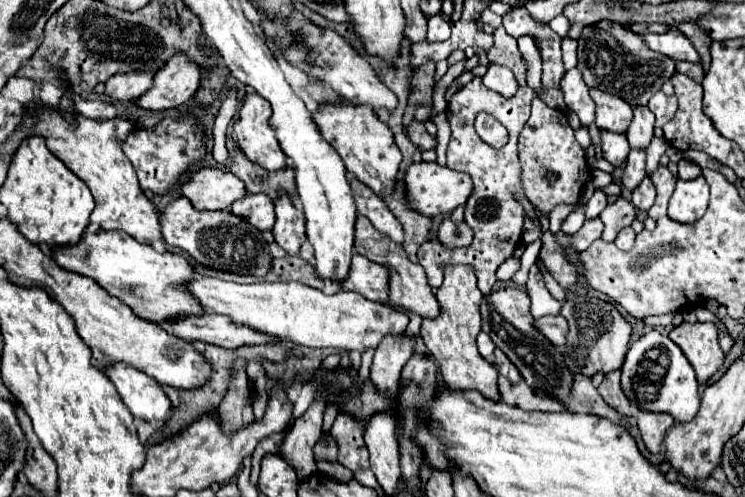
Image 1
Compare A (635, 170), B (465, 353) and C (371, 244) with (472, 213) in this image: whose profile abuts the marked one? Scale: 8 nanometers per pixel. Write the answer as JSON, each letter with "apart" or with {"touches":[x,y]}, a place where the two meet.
{"A":"apart","B":{"touches":[462,264]},"C":{"touches":[425,274]}}

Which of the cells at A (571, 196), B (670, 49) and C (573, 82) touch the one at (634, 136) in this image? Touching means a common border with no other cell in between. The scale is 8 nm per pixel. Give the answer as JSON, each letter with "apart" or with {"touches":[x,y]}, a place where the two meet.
{"A":"apart","B":"apart","C":"apart"}

